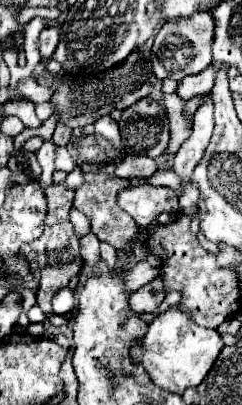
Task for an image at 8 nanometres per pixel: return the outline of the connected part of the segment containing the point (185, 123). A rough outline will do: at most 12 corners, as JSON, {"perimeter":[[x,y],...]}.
{"perimeter":[[176,93],[162,101],[170,119],[168,159],[191,135],[192,117],[184,111],[185,102]]}

